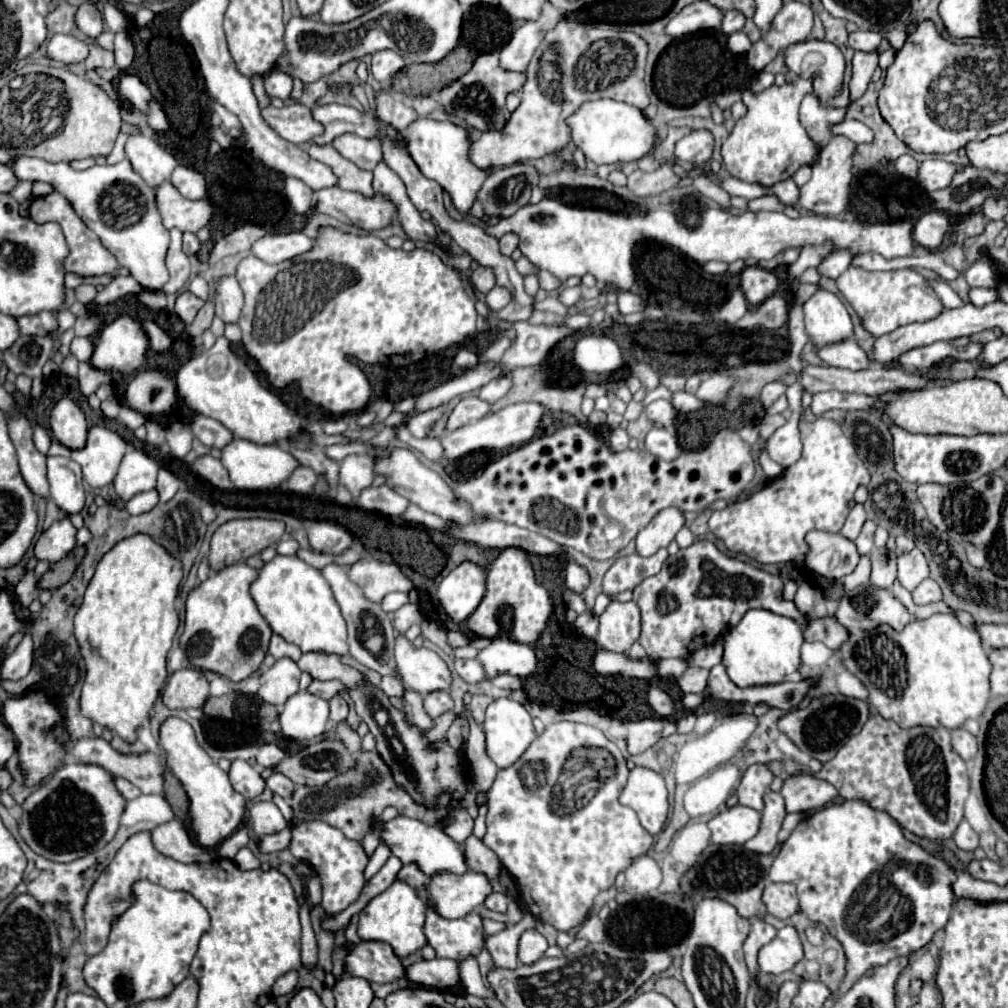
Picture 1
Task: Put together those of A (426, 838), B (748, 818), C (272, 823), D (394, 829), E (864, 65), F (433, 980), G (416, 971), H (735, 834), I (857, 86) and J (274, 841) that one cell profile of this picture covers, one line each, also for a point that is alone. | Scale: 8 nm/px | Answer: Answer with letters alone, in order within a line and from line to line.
A D
B H
C
E I
F G
J

